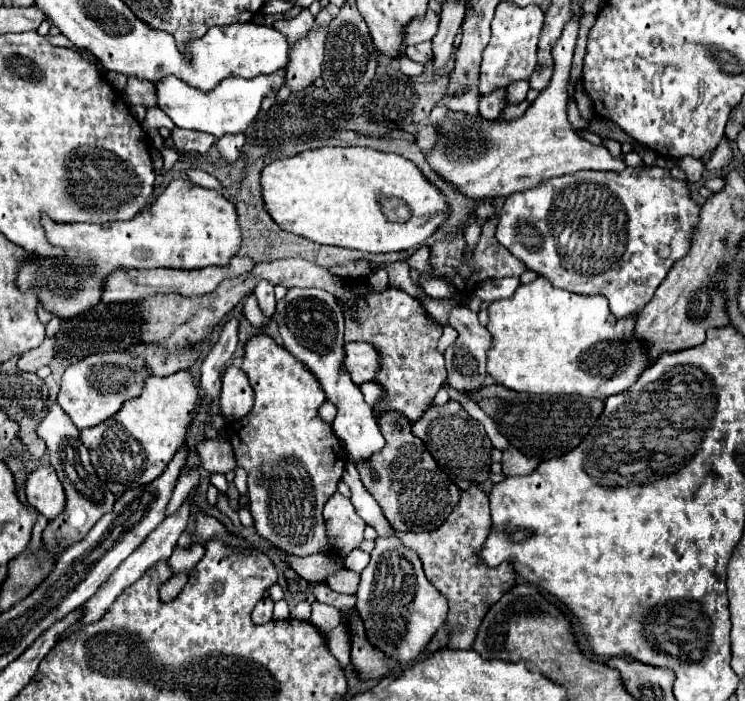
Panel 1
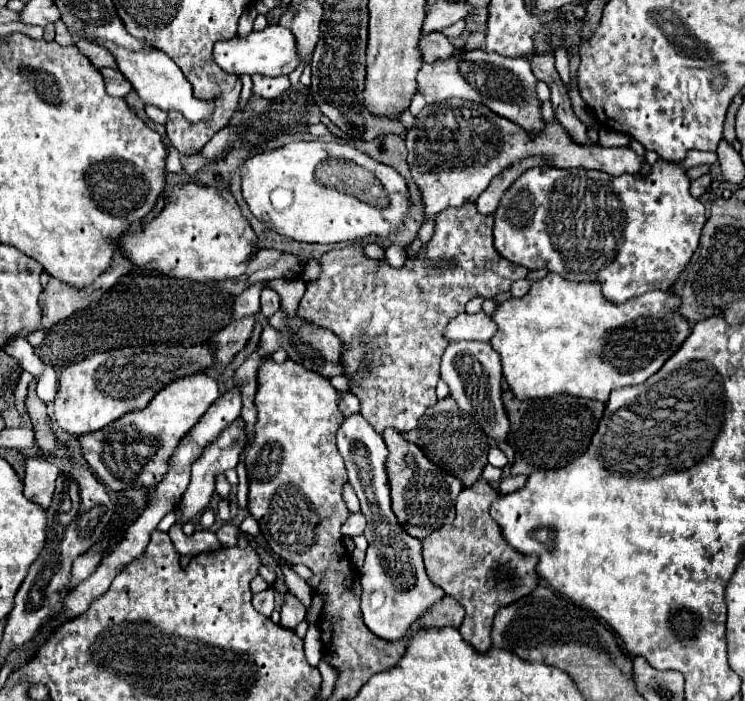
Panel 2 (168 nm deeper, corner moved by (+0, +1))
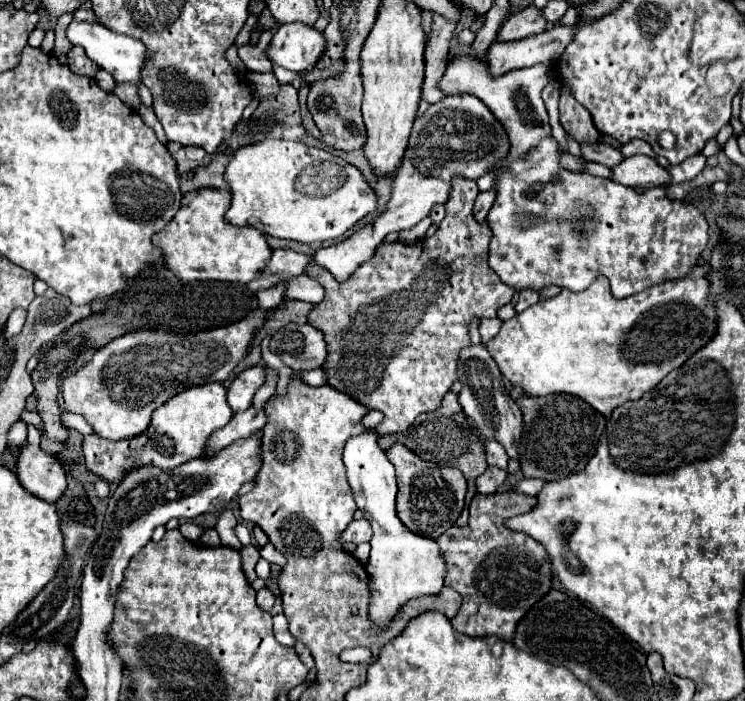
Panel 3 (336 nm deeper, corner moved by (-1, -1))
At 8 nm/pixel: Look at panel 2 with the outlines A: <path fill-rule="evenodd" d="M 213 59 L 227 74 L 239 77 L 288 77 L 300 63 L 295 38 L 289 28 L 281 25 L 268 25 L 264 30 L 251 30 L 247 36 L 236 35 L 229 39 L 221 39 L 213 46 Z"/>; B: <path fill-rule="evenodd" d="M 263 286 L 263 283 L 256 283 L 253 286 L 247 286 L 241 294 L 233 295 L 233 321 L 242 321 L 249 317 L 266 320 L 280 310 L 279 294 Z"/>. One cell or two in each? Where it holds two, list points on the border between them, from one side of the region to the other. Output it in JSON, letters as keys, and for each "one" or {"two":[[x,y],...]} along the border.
{"A":"one","B":{"two":[[263,287],[259,294],[260,317]]}}

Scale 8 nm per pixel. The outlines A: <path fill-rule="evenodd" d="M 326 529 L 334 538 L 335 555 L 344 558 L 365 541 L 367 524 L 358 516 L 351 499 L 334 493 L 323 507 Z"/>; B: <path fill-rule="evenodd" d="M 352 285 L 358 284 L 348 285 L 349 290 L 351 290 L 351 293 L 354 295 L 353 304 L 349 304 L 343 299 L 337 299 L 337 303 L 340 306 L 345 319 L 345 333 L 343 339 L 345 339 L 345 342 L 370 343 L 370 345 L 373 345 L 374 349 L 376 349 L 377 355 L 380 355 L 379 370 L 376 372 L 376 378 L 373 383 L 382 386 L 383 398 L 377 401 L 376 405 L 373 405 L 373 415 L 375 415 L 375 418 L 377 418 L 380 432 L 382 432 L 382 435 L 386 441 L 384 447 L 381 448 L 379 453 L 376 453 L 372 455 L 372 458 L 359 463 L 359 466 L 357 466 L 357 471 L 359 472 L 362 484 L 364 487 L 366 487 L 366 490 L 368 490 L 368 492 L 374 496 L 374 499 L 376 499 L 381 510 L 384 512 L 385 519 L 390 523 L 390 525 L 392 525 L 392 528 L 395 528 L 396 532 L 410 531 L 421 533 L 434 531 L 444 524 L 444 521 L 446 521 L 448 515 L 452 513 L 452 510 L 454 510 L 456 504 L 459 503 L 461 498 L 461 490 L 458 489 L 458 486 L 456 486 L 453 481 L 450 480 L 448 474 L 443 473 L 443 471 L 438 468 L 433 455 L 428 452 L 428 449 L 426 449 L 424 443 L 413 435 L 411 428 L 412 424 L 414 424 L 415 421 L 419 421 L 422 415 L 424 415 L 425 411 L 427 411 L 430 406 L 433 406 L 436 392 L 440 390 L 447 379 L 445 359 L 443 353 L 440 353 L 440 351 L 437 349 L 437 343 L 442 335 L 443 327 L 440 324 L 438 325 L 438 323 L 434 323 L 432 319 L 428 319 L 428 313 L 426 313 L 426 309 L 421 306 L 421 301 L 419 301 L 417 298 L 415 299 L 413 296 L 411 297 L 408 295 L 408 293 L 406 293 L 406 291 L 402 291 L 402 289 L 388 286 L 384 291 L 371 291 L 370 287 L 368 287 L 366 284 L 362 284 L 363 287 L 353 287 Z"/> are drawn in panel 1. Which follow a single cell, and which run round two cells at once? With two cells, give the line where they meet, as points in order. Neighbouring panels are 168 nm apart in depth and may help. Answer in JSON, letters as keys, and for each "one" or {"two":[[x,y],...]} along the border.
{"A":"one","B":{"two":[[377,418],[383,412],[396,411],[411,424]]}}

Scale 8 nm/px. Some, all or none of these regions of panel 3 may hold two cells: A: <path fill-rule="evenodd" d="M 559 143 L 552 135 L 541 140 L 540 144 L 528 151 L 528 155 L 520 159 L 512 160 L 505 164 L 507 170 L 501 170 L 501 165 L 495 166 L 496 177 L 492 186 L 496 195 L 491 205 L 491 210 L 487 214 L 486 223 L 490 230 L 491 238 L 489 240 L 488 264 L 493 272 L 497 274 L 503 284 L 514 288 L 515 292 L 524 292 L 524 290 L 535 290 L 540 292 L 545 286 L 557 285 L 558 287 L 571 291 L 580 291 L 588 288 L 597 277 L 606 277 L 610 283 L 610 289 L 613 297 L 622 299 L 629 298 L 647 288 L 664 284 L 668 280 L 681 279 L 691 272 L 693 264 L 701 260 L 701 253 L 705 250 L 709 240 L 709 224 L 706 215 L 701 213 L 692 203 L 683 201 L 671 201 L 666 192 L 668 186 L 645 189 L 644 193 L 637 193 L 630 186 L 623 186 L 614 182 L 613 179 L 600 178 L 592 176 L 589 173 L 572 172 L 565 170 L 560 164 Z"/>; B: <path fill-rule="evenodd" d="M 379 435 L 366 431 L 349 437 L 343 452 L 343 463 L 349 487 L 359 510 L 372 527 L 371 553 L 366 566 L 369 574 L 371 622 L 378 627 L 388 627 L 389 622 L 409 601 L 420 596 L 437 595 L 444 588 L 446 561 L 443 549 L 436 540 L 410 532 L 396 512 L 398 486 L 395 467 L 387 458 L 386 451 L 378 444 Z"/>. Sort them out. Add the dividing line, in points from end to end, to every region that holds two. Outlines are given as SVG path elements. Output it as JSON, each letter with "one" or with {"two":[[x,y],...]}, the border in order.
{"A":"one","B":"one"}

